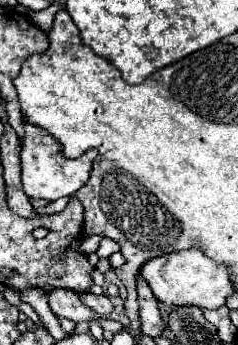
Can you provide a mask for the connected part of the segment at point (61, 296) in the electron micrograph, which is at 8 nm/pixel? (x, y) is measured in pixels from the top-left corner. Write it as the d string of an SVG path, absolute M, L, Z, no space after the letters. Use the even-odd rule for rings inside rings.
M57 289L53 293L47 295L49 297L49 307L51 311L57 315L57 317L67 317L75 323L81 323L81 321L93 321L93 319L99 319L99 315L85 307L81 303L81 299L77 297L77 293L73 291L65 291L65 289Z

